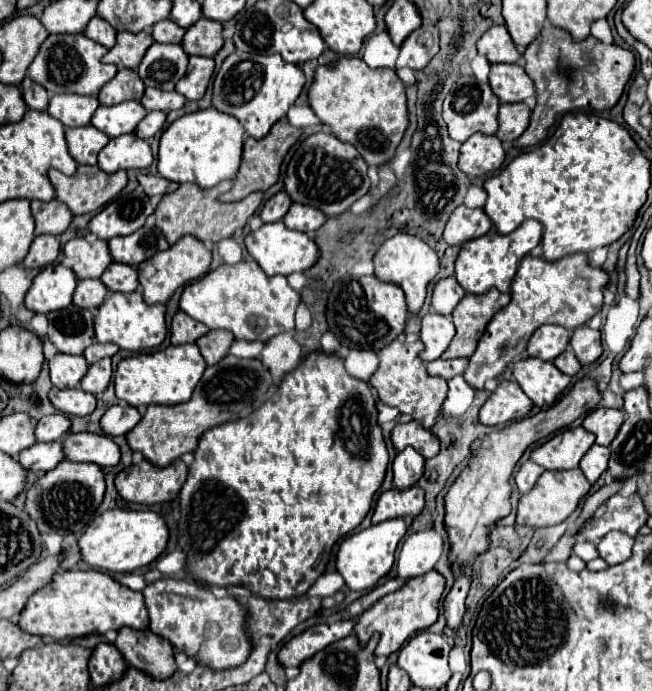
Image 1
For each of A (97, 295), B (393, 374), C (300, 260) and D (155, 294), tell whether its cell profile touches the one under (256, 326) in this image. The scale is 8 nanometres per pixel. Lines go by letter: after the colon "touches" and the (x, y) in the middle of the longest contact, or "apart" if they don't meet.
A: apart
B: apart
C: touches (266, 273)
D: touches (197, 278)

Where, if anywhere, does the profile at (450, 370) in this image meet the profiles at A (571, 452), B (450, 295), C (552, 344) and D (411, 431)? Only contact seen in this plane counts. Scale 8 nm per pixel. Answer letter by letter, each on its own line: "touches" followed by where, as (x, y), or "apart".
A: apart
B: apart
C: apart
D: apart

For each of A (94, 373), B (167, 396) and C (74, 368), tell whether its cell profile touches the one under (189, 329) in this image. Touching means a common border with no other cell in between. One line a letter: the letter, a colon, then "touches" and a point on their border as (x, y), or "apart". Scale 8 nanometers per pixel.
A: apart
B: touches (183, 343)
C: apart

